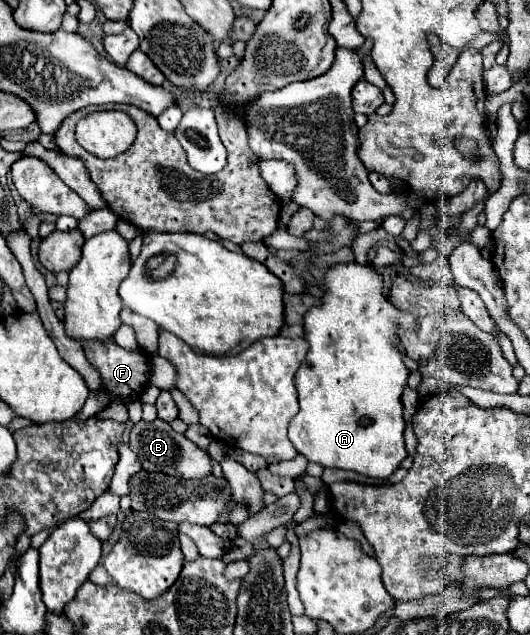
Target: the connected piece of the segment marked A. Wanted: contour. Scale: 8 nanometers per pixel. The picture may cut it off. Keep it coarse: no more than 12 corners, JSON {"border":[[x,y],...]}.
{"border":[[372,264],[304,314],[288,438],[388,478],[406,458],[398,330]]}

